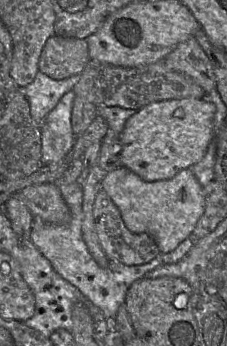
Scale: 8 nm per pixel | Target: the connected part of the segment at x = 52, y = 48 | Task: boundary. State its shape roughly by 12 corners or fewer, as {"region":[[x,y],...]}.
{"region":[[54,34],[38,69],[55,80],[81,75],[86,39]]}

